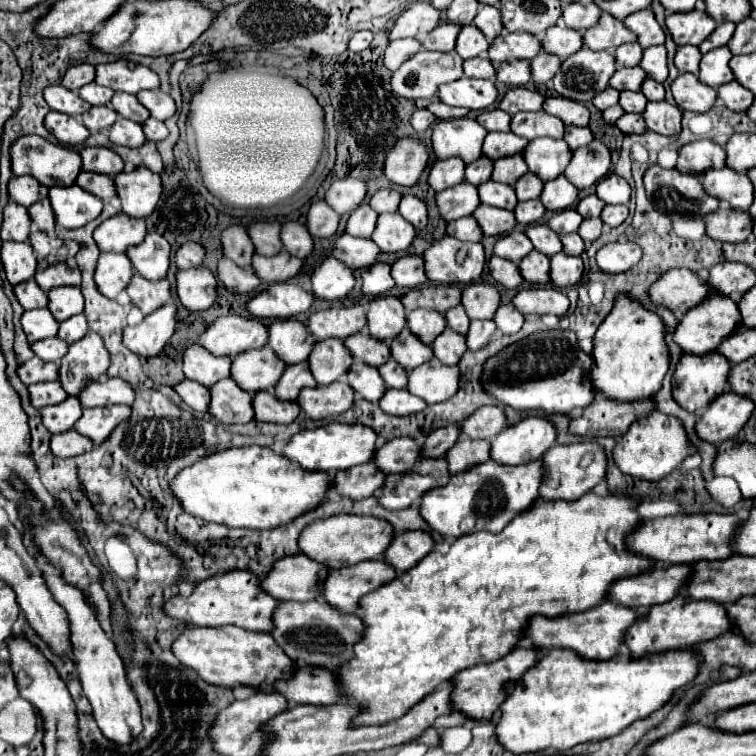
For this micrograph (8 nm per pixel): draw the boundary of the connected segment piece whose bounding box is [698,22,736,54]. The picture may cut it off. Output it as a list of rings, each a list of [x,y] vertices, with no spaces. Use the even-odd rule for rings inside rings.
[[[724,22],[724,24],[720,24],[698,48],[700,48],[700,52],[702,54],[706,54],[706,52],[710,52],[712,48],[718,48],[718,46],[724,46],[724,44],[728,44],[728,40],[732,38],[732,34],[734,34],[734,28],[736,28],[736,24],[732,24],[732,22]]]

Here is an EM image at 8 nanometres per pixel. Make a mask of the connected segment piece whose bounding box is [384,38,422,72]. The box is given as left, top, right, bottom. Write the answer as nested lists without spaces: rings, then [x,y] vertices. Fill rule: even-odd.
[[[406,38],[406,40],[396,40],[390,42],[386,52],[384,52],[384,66],[388,70],[398,70],[402,66],[402,62],[406,62],[412,54],[416,54],[420,50],[420,42],[414,38]]]

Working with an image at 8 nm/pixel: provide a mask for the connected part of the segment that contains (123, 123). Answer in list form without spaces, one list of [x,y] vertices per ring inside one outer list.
[[[118,118],[114,122],[114,126],[110,128],[110,142],[118,144],[118,146],[138,148],[138,146],[142,146],[146,142],[146,136],[144,136],[140,124],[136,124],[132,120]]]

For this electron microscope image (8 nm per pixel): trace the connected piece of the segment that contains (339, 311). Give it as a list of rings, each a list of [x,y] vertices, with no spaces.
[[[348,306],[348,308],[328,308],[310,314],[308,330],[316,340],[326,338],[348,338],[360,330],[364,330],[364,308]]]

